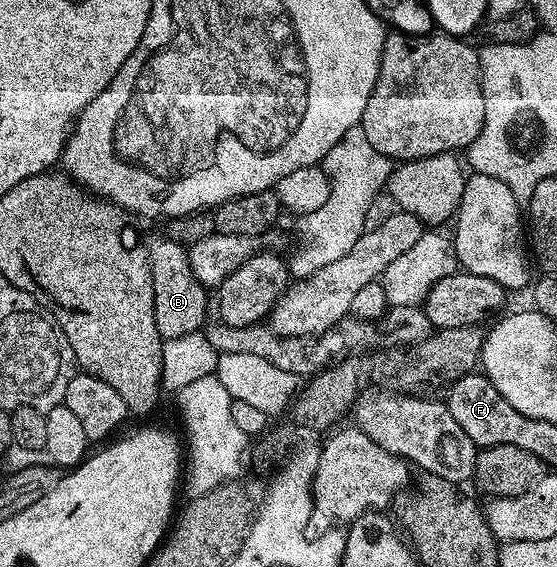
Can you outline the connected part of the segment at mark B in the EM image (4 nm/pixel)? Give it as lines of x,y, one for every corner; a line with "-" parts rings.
158,235
153,242
148,242
149,266
151,279
155,287
155,327
166,341
191,335
206,324
205,312
210,312
211,297
206,286
199,284
189,269
189,255
186,246
175,243
170,237

